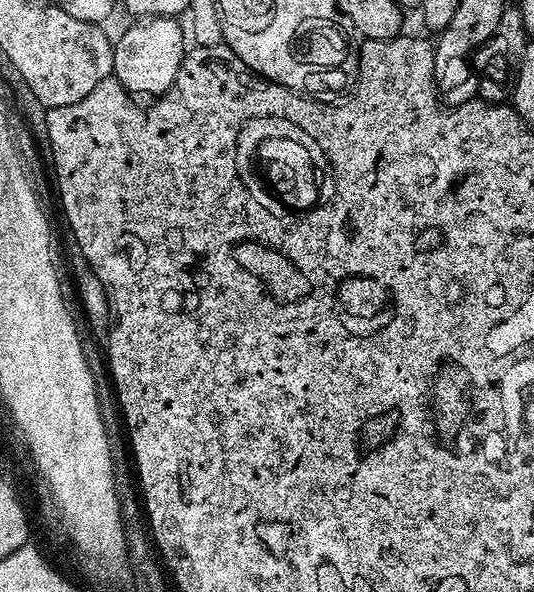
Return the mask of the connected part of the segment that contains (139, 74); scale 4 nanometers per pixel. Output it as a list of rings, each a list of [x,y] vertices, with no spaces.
[[[145,17],[131,23],[135,25],[129,26],[120,35],[119,41],[117,37],[113,45],[113,52],[115,54],[113,77],[128,93],[132,95],[148,93],[151,99],[155,99],[171,88],[185,56],[185,48],[183,49],[183,33],[185,37],[185,29],[184,26],[182,29],[177,22],[178,20],[175,17]]]

